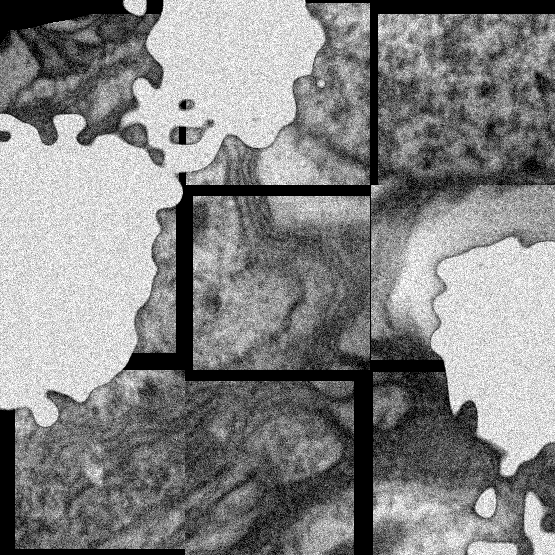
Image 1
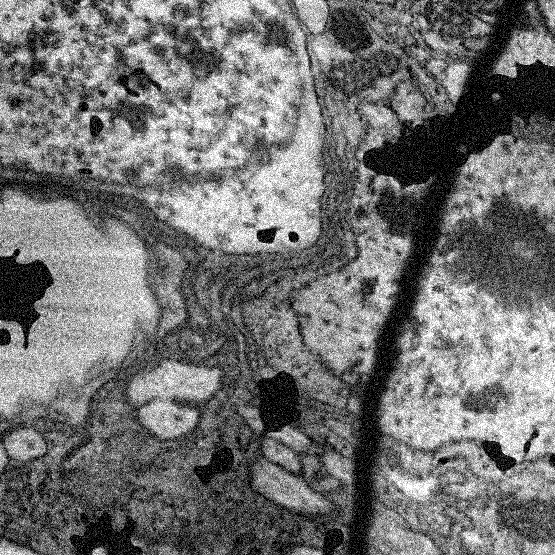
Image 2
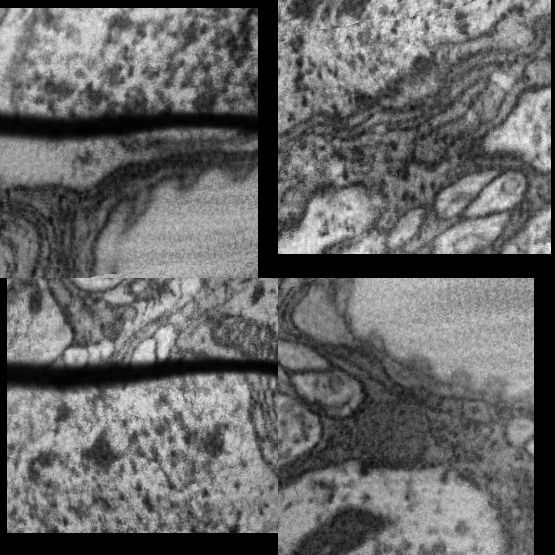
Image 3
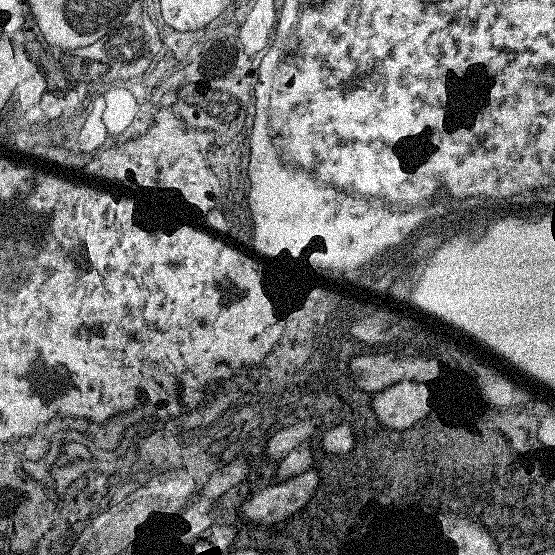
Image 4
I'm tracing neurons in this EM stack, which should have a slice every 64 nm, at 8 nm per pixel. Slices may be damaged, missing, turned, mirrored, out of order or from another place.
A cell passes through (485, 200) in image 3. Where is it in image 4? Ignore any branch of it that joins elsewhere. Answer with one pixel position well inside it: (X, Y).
(295, 462)

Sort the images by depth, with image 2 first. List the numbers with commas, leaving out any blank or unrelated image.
2, 4, 1, 3

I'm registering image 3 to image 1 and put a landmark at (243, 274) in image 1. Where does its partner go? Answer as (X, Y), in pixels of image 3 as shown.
(260, 500)

